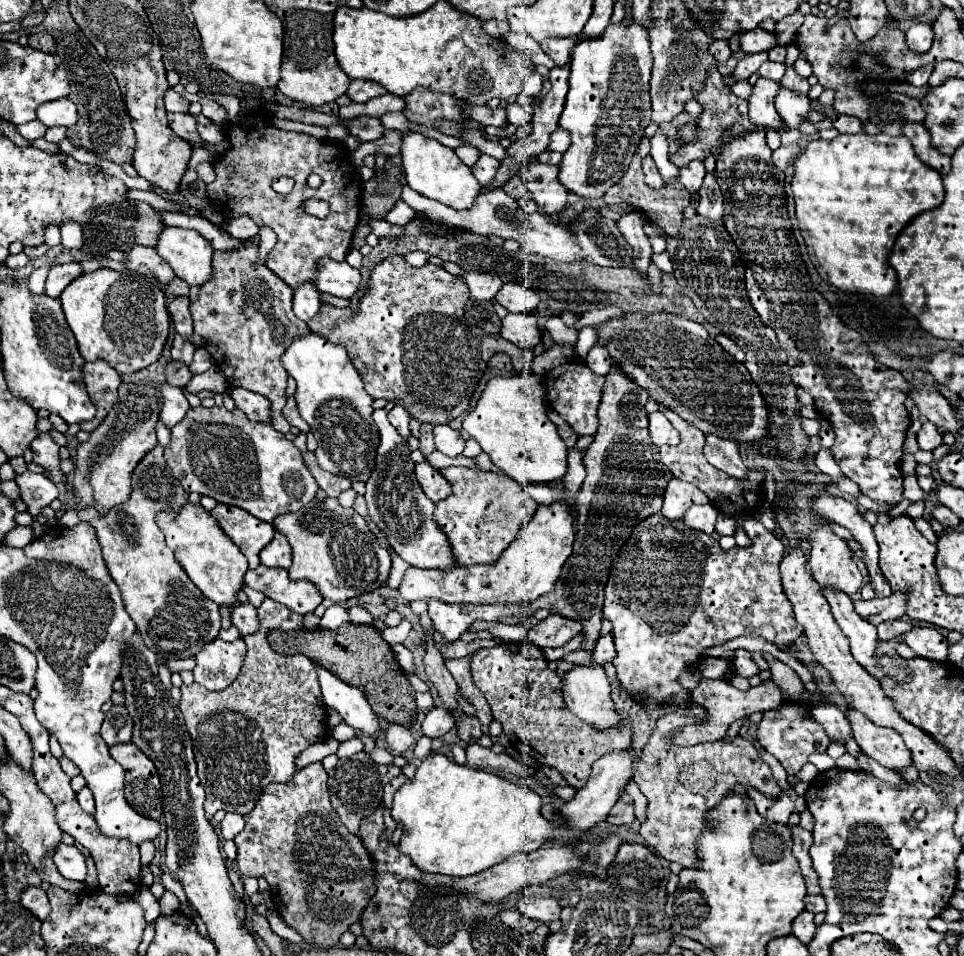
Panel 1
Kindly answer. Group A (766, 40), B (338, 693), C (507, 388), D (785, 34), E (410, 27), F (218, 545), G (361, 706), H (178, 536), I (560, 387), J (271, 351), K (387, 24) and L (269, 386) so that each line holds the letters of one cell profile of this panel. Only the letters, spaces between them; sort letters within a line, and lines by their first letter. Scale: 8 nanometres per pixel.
A
B G
C
D
E K
F H
I
J L

